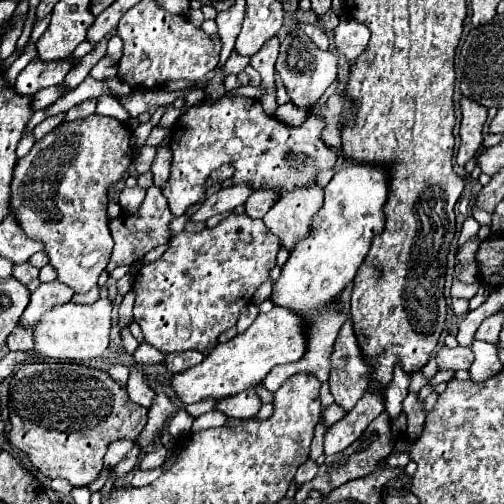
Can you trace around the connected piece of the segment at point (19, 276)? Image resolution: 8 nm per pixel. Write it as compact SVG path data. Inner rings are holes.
M21 263L21 265L15 265L15 267L13 267L13 277L15 277L17 281L21 281L23 285L29 285L33 279L39 277L39 269L35 269L35 267L29 265L29 263Z

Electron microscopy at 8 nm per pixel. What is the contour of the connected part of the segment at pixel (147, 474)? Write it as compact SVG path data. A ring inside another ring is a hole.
M157 467L157 469L152 469L149 471L143 471L139 469L133 479L132 486L136 488L141 488L151 484L155 479L157 479L163 473L163 467Z

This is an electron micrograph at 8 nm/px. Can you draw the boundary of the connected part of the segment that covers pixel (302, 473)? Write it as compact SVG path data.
M309 459L307 463L309 463L309 465L305 465L305 463L303 463L303 465L297 469L295 479L293 479L293 485L295 485L295 487L301 487L303 483L311 481L311 479L317 475L317 467L319 467L319 465L317 465L315 461L311 461L311 459Z

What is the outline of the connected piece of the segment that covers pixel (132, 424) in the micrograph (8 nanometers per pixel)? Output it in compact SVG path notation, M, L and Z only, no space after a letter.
M69 361L69 363L25 363L21 369L17 369L13 379L11 379L11 385L9 385L9 411L11 411L9 419L11 419L11 425L13 425L11 433L9 433L11 445L21 449L45 477L49 477L49 479L63 477L73 487L87 487L89 483L93 483L99 477L101 469L103 469L103 457L105 457L105 451L107 451L109 443L113 443L113 441L117 441L121 437L137 437L141 433L141 429L145 427L145 423L147 423L147 409L137 405L137 403L133 403L129 399L129 395L127 395L127 389L123 385L119 385L107 371L85 367L85 365L73 363L73 361Z

